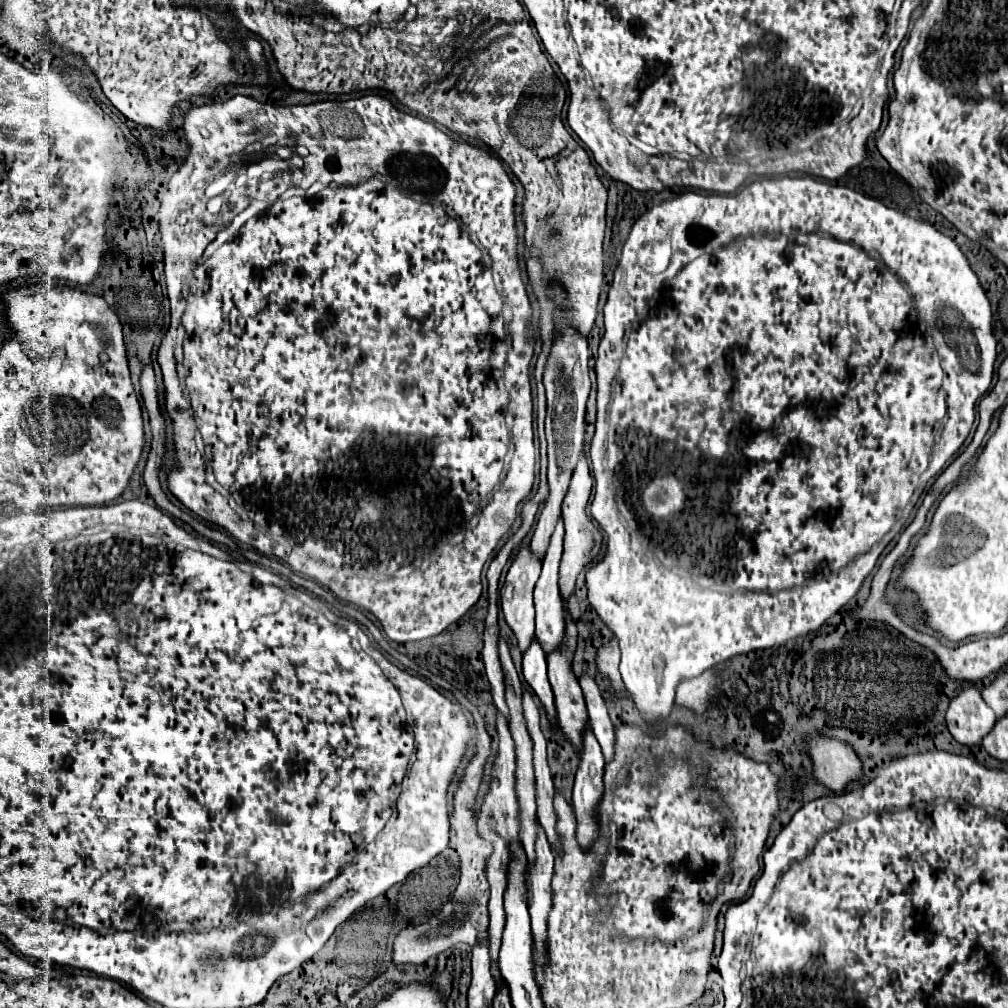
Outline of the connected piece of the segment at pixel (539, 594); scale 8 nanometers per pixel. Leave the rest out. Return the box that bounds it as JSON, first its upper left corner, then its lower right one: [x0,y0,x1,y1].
[534,517,564,653]

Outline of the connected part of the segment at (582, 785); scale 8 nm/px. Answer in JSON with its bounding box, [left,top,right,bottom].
[574,725,604,849]

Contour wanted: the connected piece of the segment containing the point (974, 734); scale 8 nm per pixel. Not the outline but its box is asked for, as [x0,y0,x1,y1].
[946,683,996,745]

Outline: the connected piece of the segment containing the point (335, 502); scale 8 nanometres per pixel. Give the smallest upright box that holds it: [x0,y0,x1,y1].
[157,95,536,643]

